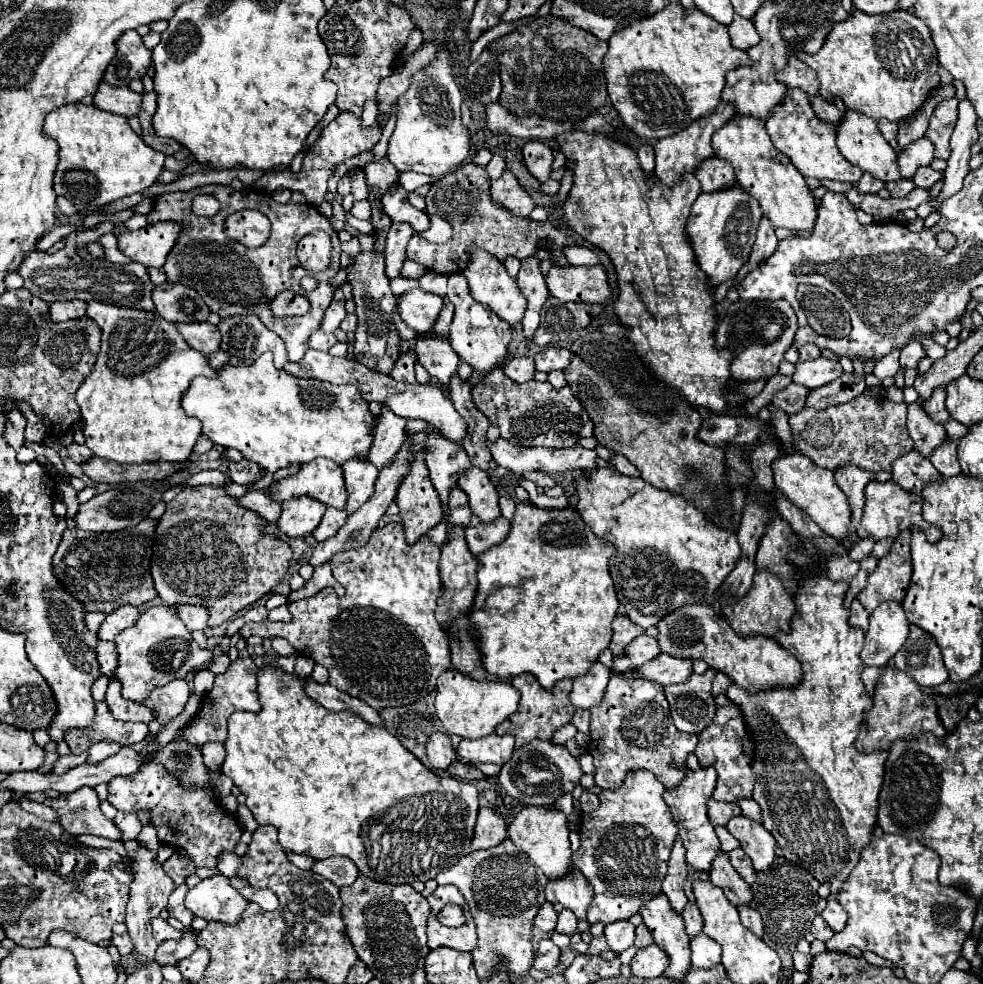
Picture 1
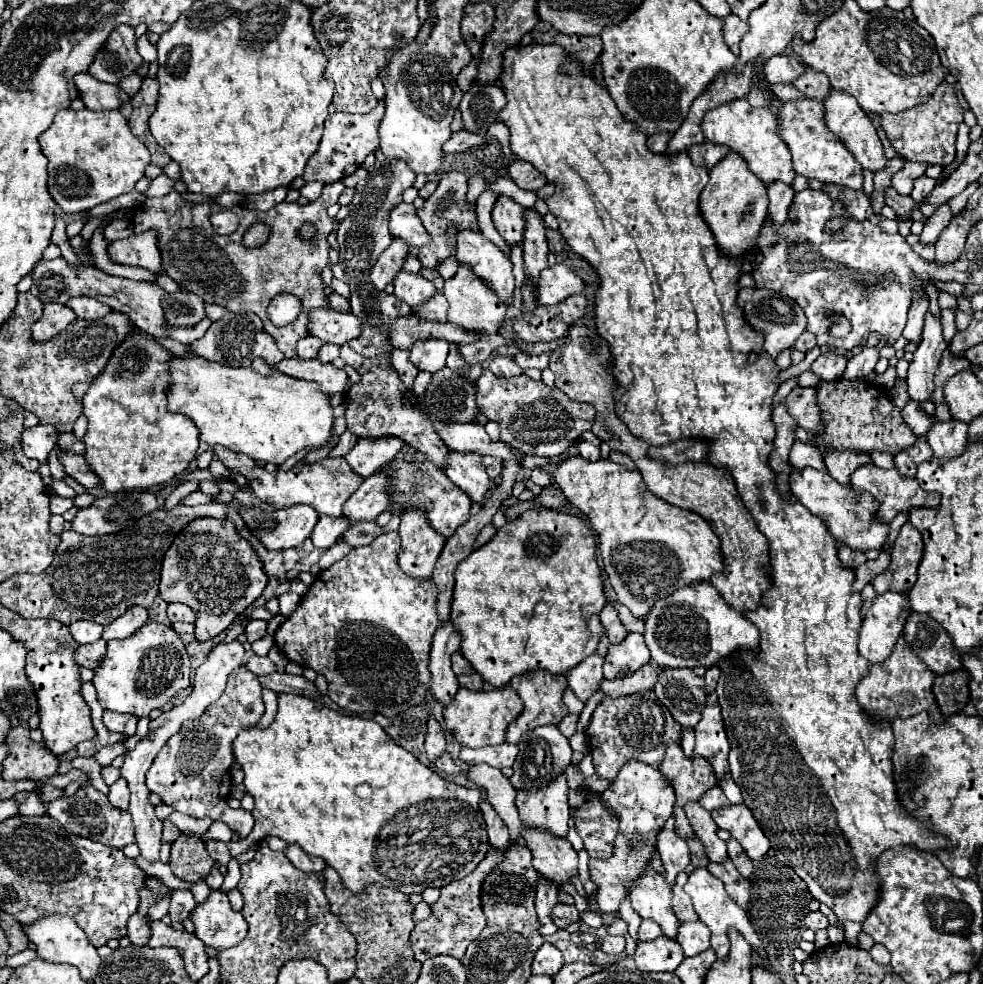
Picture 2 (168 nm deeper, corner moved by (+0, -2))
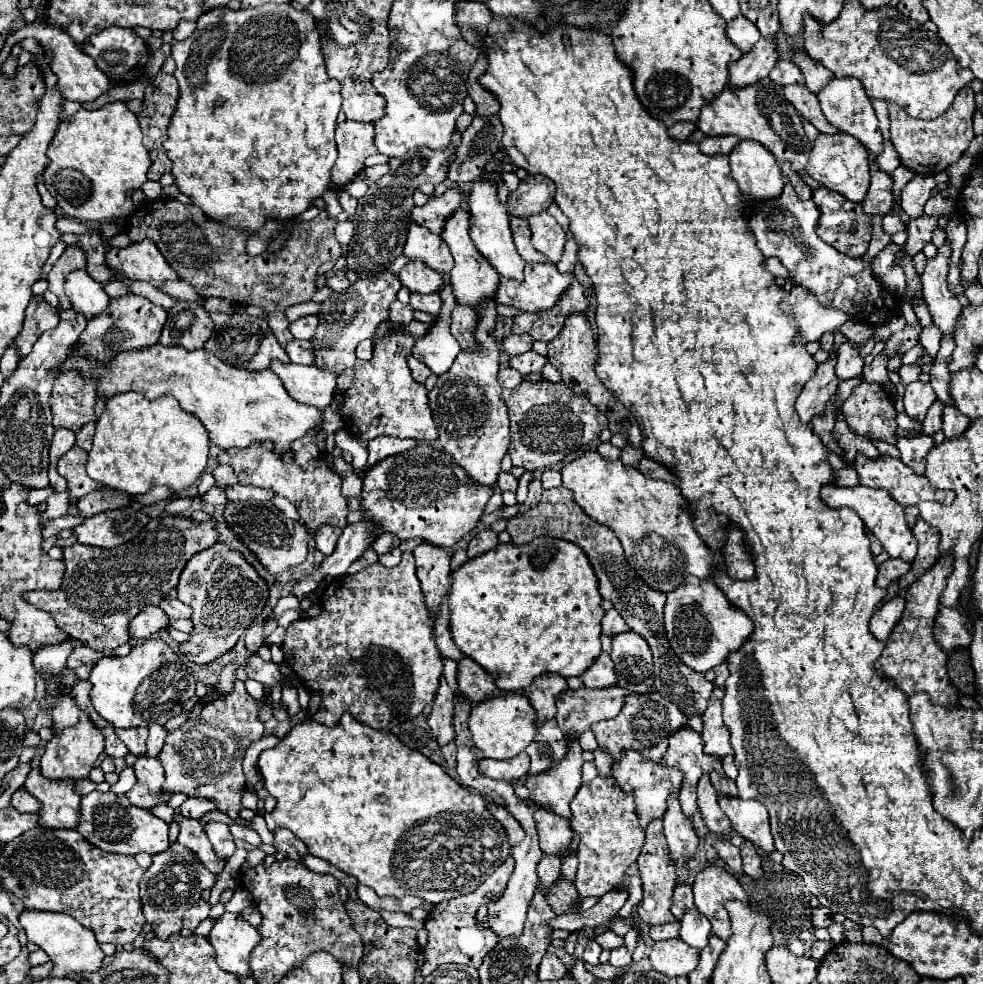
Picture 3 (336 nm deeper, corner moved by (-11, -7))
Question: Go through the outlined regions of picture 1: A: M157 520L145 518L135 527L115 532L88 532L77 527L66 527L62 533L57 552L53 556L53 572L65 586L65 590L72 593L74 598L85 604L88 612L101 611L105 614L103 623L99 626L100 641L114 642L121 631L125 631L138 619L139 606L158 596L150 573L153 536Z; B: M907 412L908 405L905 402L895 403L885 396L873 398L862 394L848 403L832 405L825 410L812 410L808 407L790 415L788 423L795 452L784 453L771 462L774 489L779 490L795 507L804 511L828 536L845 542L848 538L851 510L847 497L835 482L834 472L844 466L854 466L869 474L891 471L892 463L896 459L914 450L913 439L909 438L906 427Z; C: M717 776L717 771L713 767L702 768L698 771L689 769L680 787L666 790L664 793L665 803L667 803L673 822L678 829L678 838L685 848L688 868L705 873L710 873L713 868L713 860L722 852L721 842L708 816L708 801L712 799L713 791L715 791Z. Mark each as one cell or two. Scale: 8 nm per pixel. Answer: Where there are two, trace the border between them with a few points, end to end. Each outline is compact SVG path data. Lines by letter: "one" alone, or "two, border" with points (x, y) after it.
A: two, border (137, 607), (128, 603), (122, 604), (105, 616)
B: two, border (795, 452), (798, 451), (808, 456), (818, 466), (823, 466), (833, 472)
C: one

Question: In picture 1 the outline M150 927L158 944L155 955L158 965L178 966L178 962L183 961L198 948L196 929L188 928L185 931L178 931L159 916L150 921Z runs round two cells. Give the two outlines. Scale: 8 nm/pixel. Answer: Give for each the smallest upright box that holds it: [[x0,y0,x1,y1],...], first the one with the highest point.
[[150,917,182,944],[155,928,197,966]]

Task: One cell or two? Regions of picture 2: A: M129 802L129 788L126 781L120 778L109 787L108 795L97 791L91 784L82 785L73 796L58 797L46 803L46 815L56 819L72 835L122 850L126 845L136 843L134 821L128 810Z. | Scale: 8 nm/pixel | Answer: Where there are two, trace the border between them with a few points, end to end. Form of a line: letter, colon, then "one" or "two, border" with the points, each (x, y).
A: two, border (107, 795), (108, 800), (114, 806), (127, 810)

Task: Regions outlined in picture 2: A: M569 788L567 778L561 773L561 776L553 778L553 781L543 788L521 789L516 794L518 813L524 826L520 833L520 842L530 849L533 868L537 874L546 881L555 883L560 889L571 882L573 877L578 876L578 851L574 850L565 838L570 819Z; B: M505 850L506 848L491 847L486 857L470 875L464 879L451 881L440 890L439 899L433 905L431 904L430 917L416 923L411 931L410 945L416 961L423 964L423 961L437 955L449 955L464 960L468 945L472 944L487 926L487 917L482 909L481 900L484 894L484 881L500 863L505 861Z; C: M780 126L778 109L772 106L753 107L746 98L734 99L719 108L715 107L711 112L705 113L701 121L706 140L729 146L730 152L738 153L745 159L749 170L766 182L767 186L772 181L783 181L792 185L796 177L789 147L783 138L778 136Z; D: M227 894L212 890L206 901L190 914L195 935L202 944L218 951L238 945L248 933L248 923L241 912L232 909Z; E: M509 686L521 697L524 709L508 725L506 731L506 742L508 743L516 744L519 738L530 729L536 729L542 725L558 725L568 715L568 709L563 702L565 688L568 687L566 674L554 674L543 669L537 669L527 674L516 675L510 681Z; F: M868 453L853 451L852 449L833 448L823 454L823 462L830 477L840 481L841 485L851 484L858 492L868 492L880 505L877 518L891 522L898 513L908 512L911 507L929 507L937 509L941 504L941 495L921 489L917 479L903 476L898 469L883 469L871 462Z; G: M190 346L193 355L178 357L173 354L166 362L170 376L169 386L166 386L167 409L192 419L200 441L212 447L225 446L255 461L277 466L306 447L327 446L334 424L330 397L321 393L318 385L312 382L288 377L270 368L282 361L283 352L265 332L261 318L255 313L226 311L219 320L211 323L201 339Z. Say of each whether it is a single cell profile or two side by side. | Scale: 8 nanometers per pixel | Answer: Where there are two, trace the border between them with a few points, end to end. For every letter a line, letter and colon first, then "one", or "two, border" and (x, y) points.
A: two, border (524, 826), (546, 828), (550, 832), (564, 838)
B: one
C: one
D: one
E: one
F: two, border (871, 462), (861, 464), (850, 475), (850, 483)
G: two, border (193, 355), (236, 367), (248, 366), (259, 357), (269, 366)

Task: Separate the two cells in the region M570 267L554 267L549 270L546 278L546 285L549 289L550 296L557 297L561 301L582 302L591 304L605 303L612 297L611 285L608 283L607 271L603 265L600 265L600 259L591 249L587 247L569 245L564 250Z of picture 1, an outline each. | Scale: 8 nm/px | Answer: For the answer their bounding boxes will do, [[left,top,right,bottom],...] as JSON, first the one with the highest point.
[[564,245,600,266],[545,264,613,304]]

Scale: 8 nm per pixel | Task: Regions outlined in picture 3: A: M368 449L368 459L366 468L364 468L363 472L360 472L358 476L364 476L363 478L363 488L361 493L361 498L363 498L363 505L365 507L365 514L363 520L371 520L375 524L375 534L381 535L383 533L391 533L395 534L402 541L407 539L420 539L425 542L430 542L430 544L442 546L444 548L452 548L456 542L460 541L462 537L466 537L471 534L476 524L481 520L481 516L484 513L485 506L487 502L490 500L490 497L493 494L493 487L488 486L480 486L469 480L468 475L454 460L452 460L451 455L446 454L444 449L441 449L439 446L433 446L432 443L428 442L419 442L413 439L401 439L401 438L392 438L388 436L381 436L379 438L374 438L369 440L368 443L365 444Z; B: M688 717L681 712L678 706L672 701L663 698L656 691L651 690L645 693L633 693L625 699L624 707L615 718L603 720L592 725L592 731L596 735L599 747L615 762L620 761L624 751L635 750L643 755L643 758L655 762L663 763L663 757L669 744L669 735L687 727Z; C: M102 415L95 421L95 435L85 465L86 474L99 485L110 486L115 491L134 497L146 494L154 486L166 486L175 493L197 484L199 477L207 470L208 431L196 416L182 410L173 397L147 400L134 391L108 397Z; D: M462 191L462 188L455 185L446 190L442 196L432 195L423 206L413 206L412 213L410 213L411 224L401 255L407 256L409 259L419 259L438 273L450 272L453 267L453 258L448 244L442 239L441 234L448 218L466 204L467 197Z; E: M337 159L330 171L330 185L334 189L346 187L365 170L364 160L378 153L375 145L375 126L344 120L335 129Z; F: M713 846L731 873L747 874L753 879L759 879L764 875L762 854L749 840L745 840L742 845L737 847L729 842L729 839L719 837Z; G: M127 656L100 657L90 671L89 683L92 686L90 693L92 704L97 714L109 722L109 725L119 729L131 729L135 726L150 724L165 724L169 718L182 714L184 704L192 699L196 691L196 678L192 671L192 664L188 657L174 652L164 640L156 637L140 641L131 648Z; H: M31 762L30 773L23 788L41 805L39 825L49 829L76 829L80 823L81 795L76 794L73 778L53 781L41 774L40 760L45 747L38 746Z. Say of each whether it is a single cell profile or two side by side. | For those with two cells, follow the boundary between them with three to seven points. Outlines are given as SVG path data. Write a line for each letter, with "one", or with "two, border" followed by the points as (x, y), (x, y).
A: two, border (417, 443), (410, 449), (389, 455), (378, 461), (363, 475)
B: one
C: one
D: two, border (411, 222), (414, 221), (423, 225), (440, 235)
E: one
F: two, border (739, 846), (741, 864), (745, 873)
G: one
H: one

